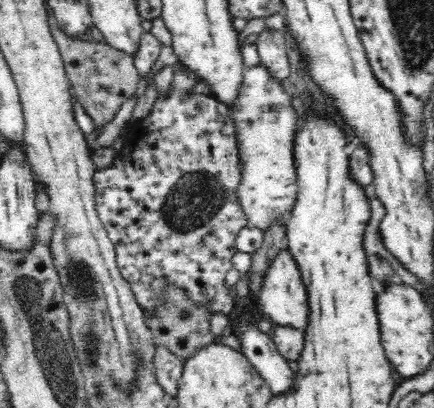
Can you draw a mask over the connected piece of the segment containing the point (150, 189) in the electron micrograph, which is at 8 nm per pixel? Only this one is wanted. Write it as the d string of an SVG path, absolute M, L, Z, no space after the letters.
M174 67L174 87L169 98L164 101L155 101L152 109L145 118L133 121L131 128L128 130L129 136L125 138L125 145L121 149L121 154L116 157L115 164L101 169L95 173L96 182L96 201L97 212L107 229L108 235L115 243L117 250L117 263L121 268L121 274L131 283L132 291L136 294L140 305L147 310L153 306L153 294L162 288L162 277L167 277L169 281L175 281L179 287L184 287L192 294L192 297L199 302L206 302L216 313L227 315L236 305L233 297L228 294L224 286L224 279L227 272L234 268L233 258L237 255L235 239L241 228L249 226L247 217L241 208L238 199L238 188L241 182L241 171L237 169L237 162L241 156L240 147L237 139L237 125L232 117L231 110L219 104L219 102L199 93L191 93L190 89L194 86L193 79L178 68Z

